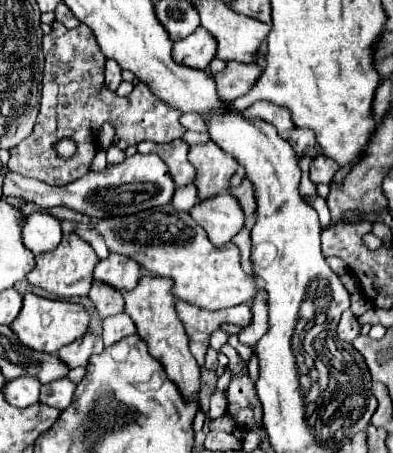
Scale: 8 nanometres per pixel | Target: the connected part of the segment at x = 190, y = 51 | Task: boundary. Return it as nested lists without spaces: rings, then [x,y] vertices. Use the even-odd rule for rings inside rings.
[[[197,28],[191,36],[177,40],[173,46],[173,58],[179,64],[191,68],[205,70],[215,56],[217,56],[215,38],[211,38],[211,34],[207,34],[207,30],[203,28]]]

